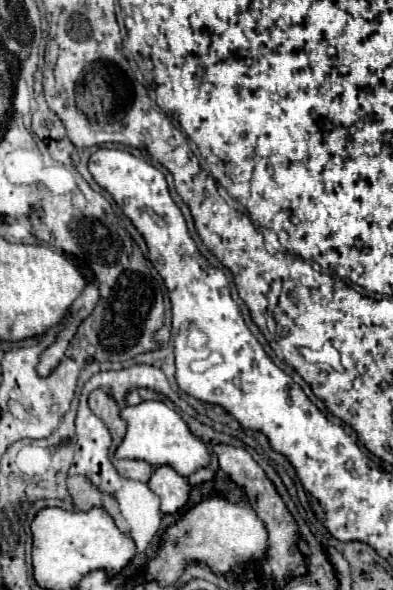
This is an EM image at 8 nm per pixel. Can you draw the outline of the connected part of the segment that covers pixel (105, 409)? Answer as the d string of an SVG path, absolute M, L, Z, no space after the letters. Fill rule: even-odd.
M94 390L88 398L88 404L90 404L92 412L108 426L114 446L120 446L120 442L126 434L126 422L120 418L120 408L118 408L116 400L104 390Z

